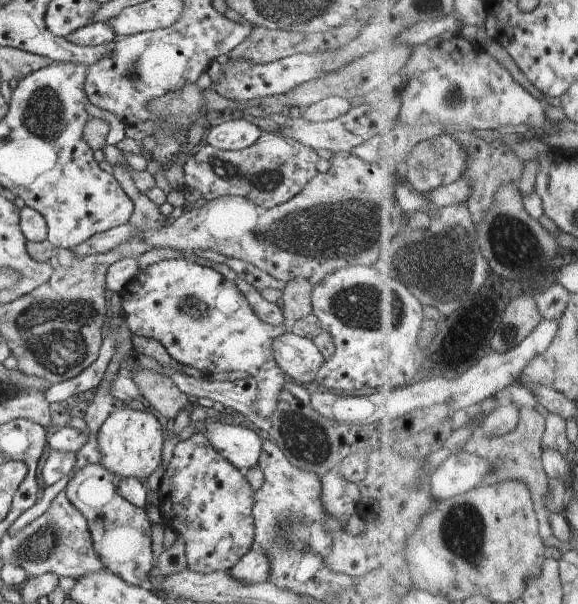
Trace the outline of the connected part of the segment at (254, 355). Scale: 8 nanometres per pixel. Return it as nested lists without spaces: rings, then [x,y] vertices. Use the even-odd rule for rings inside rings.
[[[165,259],[165,261],[159,261],[159,263],[153,263],[149,265],[145,270],[140,271],[137,277],[131,281],[123,290],[122,293],[122,305],[123,314],[125,317],[126,327],[132,332],[135,336],[143,336],[149,339],[155,339],[160,341],[167,353],[180,363],[182,366],[187,365],[194,367],[197,371],[204,372],[205,376],[209,376],[213,373],[223,373],[230,371],[242,371],[248,373],[249,376],[252,376],[257,382],[258,385],[267,385],[267,389],[271,389],[273,393],[281,393],[283,385],[288,380],[286,374],[279,368],[279,365],[275,362],[275,357],[273,357],[273,341],[282,335],[285,332],[285,325],[279,325],[277,327],[267,325],[263,323],[251,309],[251,305],[247,302],[243,289],[238,287],[238,284],[234,281],[227,281],[221,273],[211,269],[211,267],[203,267],[202,265],[197,265],[192,261],[187,261],[185,259]]]

